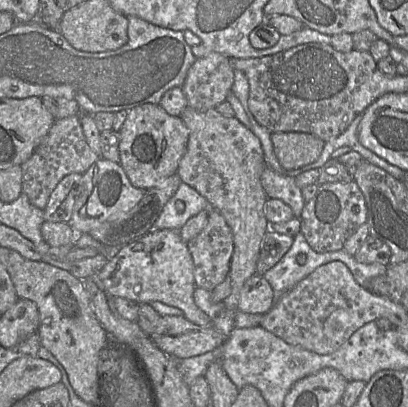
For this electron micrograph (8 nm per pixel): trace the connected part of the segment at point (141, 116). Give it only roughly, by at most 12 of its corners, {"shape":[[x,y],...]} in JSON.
{"shape":[[159,104],[129,110],[120,164],[135,187],[177,173],[189,139]]}

